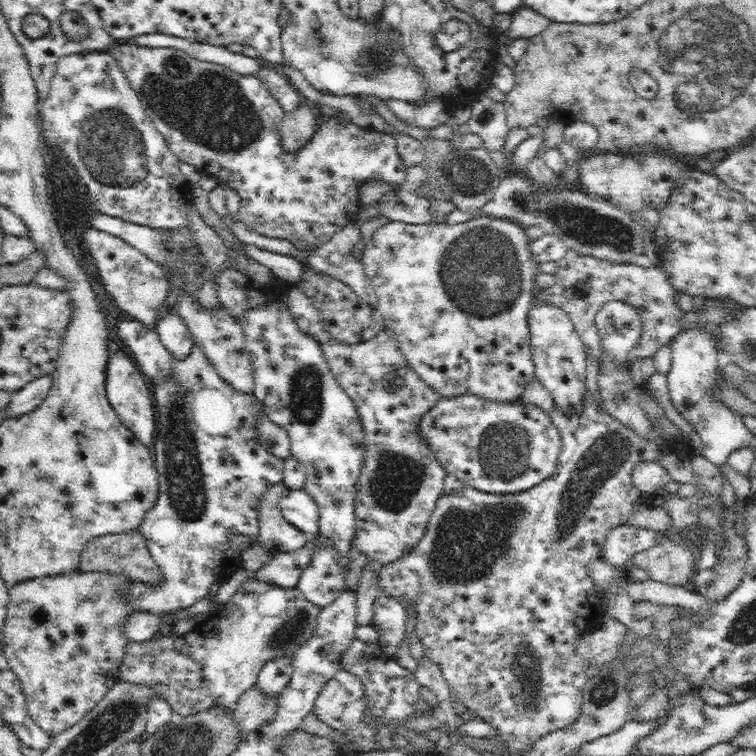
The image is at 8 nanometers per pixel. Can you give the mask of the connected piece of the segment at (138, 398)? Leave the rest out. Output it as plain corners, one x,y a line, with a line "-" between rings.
124,351
111,353
106,364
106,394
113,410
122,421
147,447
153,446
156,435
157,422
155,407
144,374
136,368
136,361
131,360

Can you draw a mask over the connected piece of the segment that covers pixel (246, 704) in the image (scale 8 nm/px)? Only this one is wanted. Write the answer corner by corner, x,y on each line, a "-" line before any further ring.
254,686
244,692
234,708
233,719
240,727
241,738
256,732
260,725
268,724
274,717
277,709
276,698
266,698
264,692

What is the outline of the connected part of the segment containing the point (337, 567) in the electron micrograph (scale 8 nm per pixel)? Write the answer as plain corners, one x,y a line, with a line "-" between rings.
322,537
319,542
319,547
313,550
308,566
302,571
296,588
308,599
308,602
324,608
328,606
342,591
345,590
346,578
342,565
336,559
336,547
333,542

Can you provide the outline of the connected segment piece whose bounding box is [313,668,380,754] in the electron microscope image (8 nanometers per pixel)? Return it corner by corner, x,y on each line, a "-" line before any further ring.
342,668
332,678
319,693
318,698
314,704
313,712
320,722
324,722
330,726
344,733
356,747
357,754
368,754
378,749
377,740
379,733
376,728
372,728
369,724
365,723
364,715
366,709
369,708
369,700
366,696
366,688
364,682
360,681
356,675
348,672

